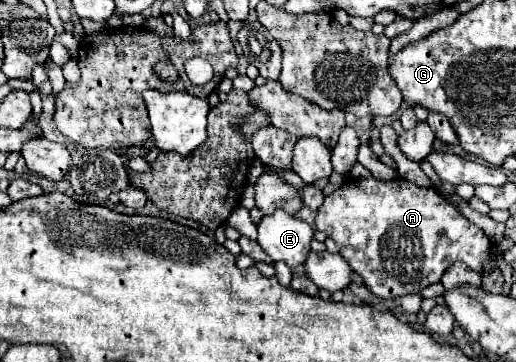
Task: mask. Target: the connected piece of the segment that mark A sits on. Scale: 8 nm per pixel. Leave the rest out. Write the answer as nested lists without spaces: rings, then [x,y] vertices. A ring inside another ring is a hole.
[[[366,177],[360,179],[360,183],[352,181],[348,185],[342,185],[338,191],[324,197],[324,203],[316,213],[316,229],[324,231],[338,243],[340,255],[348,259],[350,267],[364,279],[364,285],[382,299],[420,293],[424,287],[440,281],[442,273],[454,261],[464,261],[468,267],[482,271],[482,263],[490,255],[492,247],[484,231],[468,221],[460,213],[460,209],[446,201],[440,193],[436,193],[432,187],[418,187],[400,177],[392,181]]]

